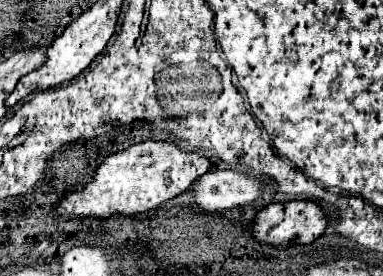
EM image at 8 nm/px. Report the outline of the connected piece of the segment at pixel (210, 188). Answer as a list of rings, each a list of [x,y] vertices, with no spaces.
[[[210,170],[192,186],[196,204],[204,212],[228,210],[234,206],[252,204],[264,192],[264,182],[234,170]]]

